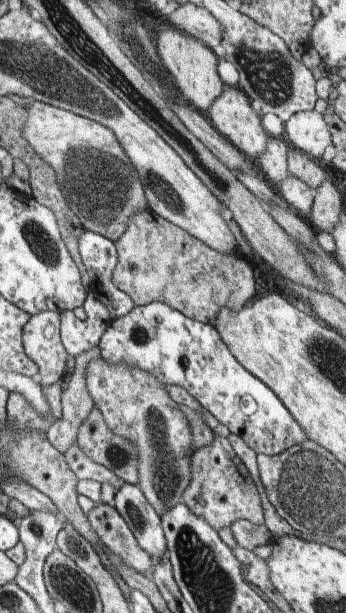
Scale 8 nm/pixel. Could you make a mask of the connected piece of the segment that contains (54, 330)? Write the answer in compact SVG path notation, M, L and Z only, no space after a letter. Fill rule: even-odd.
M42 311L31 315L22 330L23 348L26 356L38 366L38 375L35 379L41 387L61 381L67 369L68 356L60 341L60 313L60 311Z

